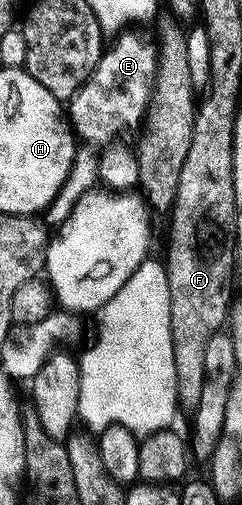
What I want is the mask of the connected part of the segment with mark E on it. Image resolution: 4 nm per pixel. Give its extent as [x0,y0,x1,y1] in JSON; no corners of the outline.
[66,31,158,146]

